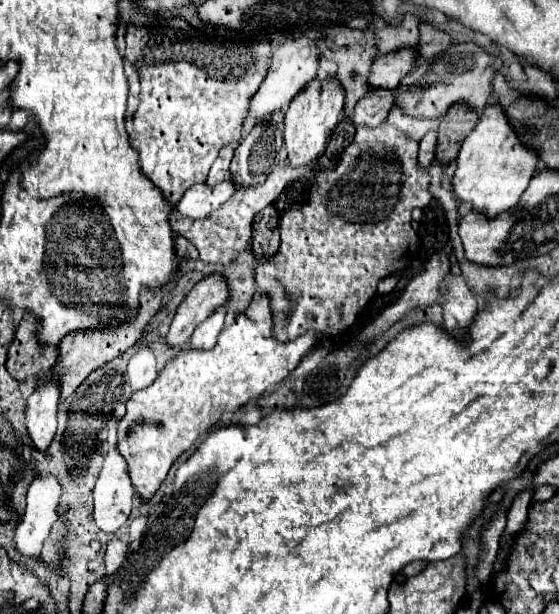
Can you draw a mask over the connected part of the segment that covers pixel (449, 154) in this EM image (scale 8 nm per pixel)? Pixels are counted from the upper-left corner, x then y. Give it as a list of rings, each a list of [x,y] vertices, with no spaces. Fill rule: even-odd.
[[[454,103],[448,113],[440,121],[440,135],[438,135],[438,153],[436,159],[444,165],[456,159],[462,141],[474,129],[478,121],[478,113],[468,107],[466,103]]]

